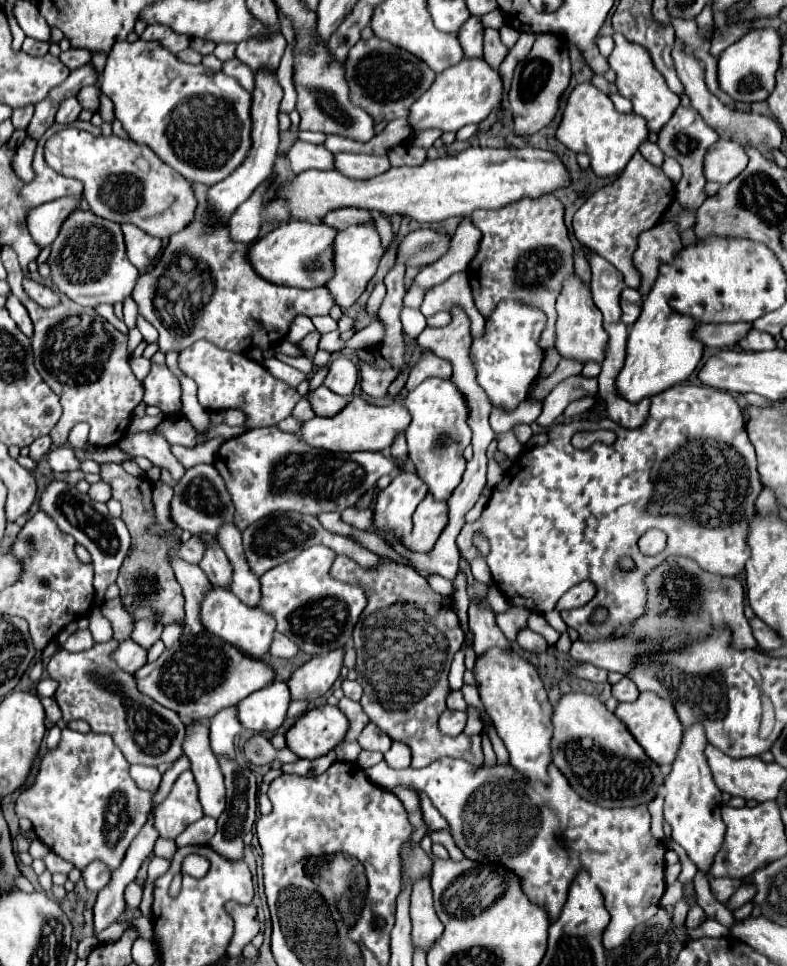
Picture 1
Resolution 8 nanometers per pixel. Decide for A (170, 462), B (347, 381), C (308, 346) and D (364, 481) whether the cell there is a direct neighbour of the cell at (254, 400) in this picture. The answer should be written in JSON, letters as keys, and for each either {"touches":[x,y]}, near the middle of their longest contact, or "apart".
{"A":"apart","B":"apart","C":"apart","D":{"touches":[262,426]}}

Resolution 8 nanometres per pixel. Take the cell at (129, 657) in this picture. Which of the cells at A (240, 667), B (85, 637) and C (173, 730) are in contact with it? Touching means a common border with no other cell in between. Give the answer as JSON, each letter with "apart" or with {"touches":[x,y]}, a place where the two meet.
{"A":{"touches":[140,667]},"B":"apart","C":{"touches":[116,663]}}

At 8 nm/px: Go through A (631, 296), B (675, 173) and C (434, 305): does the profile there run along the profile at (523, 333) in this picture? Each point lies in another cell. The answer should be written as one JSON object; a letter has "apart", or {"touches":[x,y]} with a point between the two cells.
{"A":"apart","B":"apart","C":{"touches":[483,329]}}

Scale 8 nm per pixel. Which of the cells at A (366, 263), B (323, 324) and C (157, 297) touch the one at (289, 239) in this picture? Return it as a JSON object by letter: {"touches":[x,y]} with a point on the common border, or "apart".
{"A":{"touches":[332,258]},"B":"apart","C":{"touches":[275,282]}}

